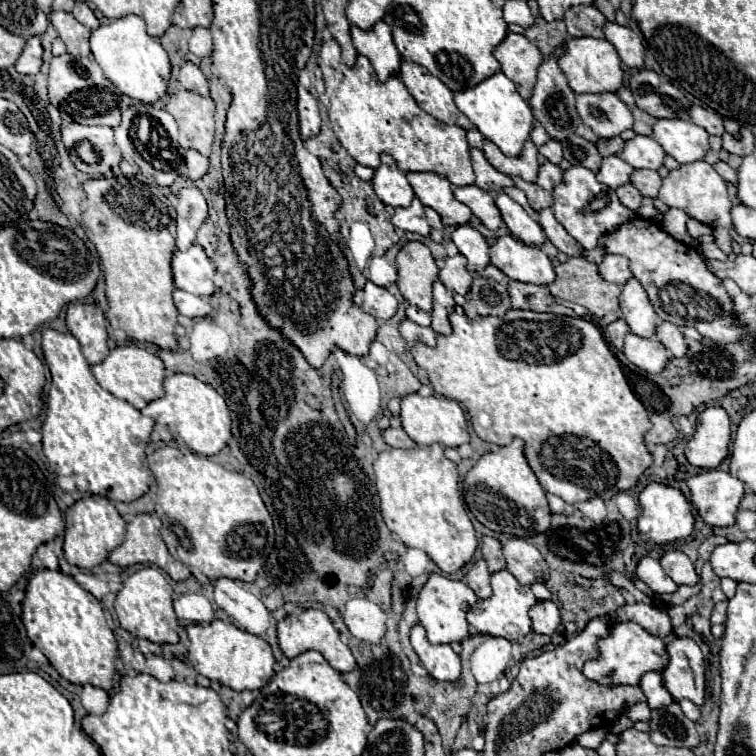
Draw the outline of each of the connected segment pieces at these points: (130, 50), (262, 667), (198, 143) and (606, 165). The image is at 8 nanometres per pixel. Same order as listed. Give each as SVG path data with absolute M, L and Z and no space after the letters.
M128 15L114 19L108 25L100 25L96 31L92 31L90 45L96 63L104 71L104 77L112 81L124 95L142 103L156 103L158 99L166 97L172 71L170 59L160 41L146 33L146 23L140 17Z
M224 621L188 625L186 631L190 637L188 659L200 675L212 681L218 681L234 691L244 691L244 689L254 691L264 687L272 679L276 661L274 661L270 645L262 637L256 637Z
M178 91L168 95L166 111L178 123L180 147L210 155L214 137L214 101L190 91Z
M606 157L604 161L602 161L602 167L600 167L600 171L598 171L598 181L600 183L604 183L604 185L608 185L610 189L616 189L616 187L620 187L620 185L624 185L624 183L628 183L630 181L630 175L632 175L632 167L624 161L624 159L620 159L620 157Z

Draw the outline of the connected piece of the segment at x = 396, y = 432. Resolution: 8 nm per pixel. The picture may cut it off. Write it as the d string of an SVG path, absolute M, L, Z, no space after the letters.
M390 427L390 429L382 431L382 437L390 447L400 447L400 449L414 449L416 447L416 443L402 429L392 429Z

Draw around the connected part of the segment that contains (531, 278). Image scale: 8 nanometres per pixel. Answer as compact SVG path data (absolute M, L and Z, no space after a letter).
M512 235L496 239L490 247L490 263L510 279L522 283L550 285L556 277L554 265L542 249L526 245Z

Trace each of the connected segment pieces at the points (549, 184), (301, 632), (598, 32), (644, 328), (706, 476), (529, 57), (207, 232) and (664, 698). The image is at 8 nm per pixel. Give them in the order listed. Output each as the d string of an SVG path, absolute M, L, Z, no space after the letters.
M546 161L542 167L540 167L540 173L538 173L538 185L544 187L546 191L552 191L558 183L562 181L562 171L558 165Z
M306 609L304 613L300 615L286 615L280 623L278 623L278 645L282 649L282 653L292 659L304 651L318 651L324 655L324 659L340 673L348 673L356 667L356 661L354 661L354 655L350 653L348 645L344 645L340 641L340 633L334 629L332 621L328 619L328 615L324 611L318 611L318 609Z
M578 5L568 9L564 15L564 23L568 25L570 37L604 37L602 27L606 19L604 15L600 15L600 11L596 11L594 5Z
M632 277L620 297L620 309L624 313L624 319L632 333L640 337L654 337L658 327L658 315L644 291L644 287Z
M718 469L702 471L686 483L690 487L690 501L706 525L734 525L740 499L744 497L744 483Z
M508 33L494 49L494 57L500 61L504 75L514 81L518 93L528 101L536 83L536 71L544 61L540 49L524 35Z
M204 223L202 227L200 227L200 231L198 231L198 239L196 239L202 247L204 247L204 251L208 253L208 257L212 259L214 257L214 249L216 249L216 245L218 245L218 237L216 237L216 233L214 233L214 225L212 223Z
M662 671L644 673L640 679L640 687L644 689L644 693L648 697L650 709L662 709L662 707L668 707L674 703L674 697L668 693L668 689L664 685Z

